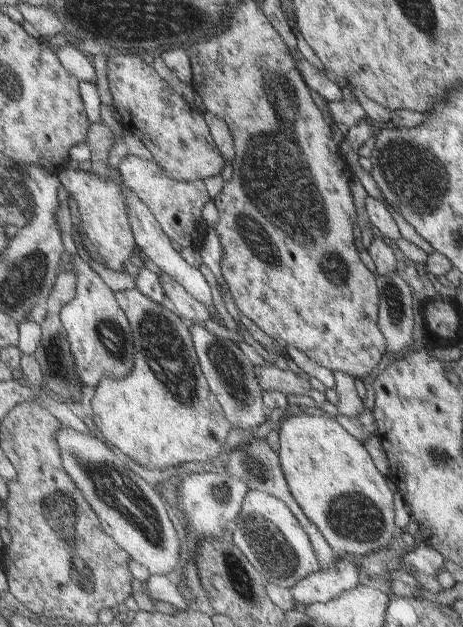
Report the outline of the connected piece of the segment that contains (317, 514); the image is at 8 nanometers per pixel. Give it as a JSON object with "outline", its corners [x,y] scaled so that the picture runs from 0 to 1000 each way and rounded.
{"outline":[[[633,659],[605,670],[594,679],[603,694],[598,727],[626,786],[650,817],[702,856],[711,871],[730,884],[784,887],[812,876],[838,871],[838,860],[851,850],[847,831],[847,789],[829,770],[829,759],[816,754],[799,724],[724,668]]]}

